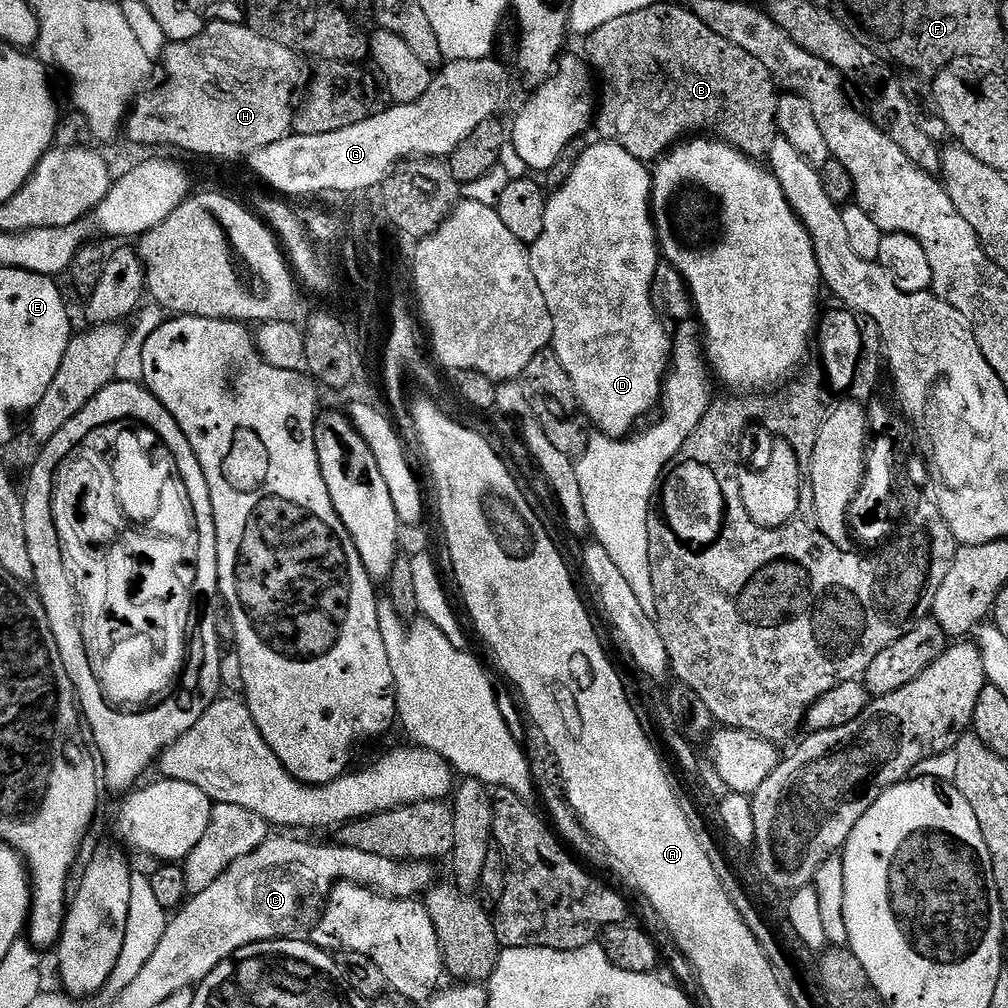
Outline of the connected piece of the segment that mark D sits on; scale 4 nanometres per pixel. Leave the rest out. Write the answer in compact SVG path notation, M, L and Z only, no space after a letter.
M589 143L588 149L574 166L573 173L566 179L565 184L548 196L546 226L542 226L542 238L530 245L530 266L534 270L534 278L538 278L538 286L542 286L542 298L546 298L546 306L554 322L551 351L555 352L558 362L562 362L566 374L570 374L570 382L574 382L578 402L594 425L595 431L605 436L627 437L637 427L635 424L662 400L674 340L670 332L664 329L665 321L657 316L656 308L652 304L652 283L656 273L652 255L655 257L657 252L656 227L652 225L652 174L649 165L634 158L634 154L626 154L626 150L622 150L622 146L617 144Z

